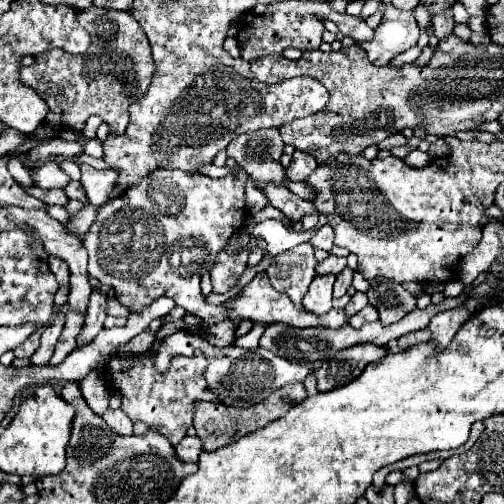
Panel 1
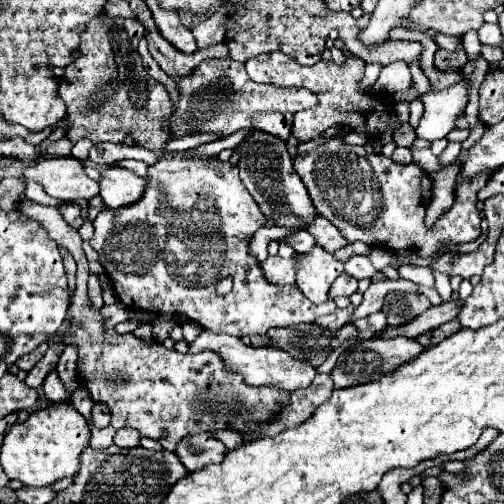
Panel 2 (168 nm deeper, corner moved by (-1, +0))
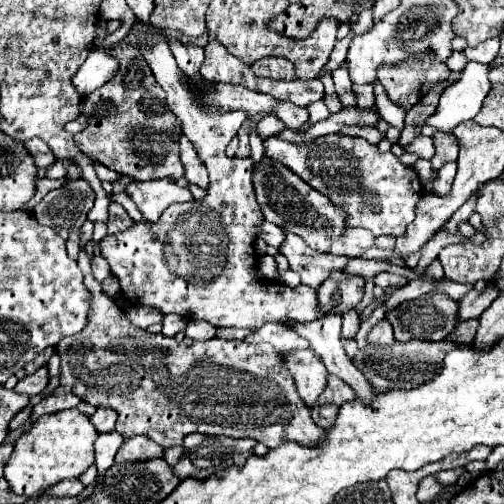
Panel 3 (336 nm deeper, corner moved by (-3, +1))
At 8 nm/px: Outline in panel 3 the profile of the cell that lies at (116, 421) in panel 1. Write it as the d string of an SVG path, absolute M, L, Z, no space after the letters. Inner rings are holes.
M133 436L127 440L115 456L115 464L131 464L131 462L147 462L151 458L163 458L163 448L151 442L145 436Z

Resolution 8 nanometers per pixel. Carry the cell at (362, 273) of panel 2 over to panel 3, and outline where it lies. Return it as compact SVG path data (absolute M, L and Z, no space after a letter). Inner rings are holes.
M381 272L375 276L375 286L381 286L381 288L399 288L399 286L405 286L407 280L397 276L397 274L389 274L389 272Z

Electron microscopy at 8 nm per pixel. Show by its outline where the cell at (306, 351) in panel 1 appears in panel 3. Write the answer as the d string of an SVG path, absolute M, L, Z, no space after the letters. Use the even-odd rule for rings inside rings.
M491 282L487 284L487 288L483 292L477 292L475 288L469 290L469 294L465 294L459 300L459 318L461 320L479 318L497 296L499 296L499 290L495 290L495 286L491 286Z

